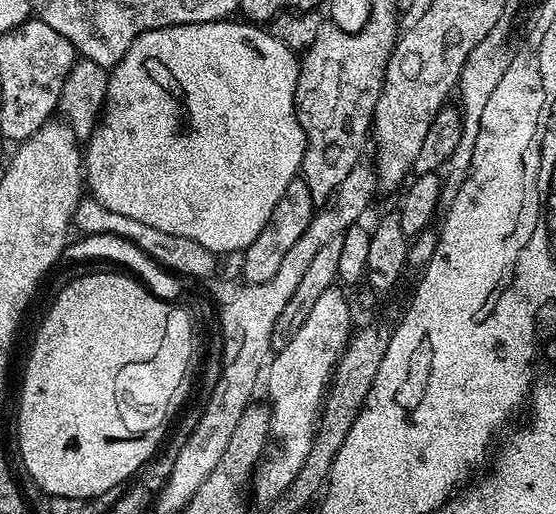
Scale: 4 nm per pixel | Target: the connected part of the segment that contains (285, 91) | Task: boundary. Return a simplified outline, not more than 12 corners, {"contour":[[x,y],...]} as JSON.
{"contour":[[146,31],[83,150],[118,215],[239,254],[297,180],[300,62]]}

